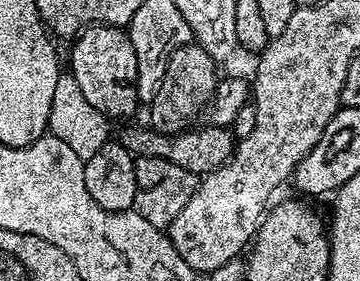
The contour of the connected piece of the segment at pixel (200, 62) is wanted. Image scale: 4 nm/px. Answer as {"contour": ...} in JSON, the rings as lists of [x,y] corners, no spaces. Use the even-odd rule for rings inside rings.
{"contour":[[[197,42],[186,43],[169,57],[165,77],[161,81],[161,89],[157,89],[157,97],[149,104],[151,111],[150,126],[162,134],[177,134],[186,131],[199,114],[208,110],[215,86],[219,84],[220,72],[215,72],[217,61],[205,53],[205,49]]]}

